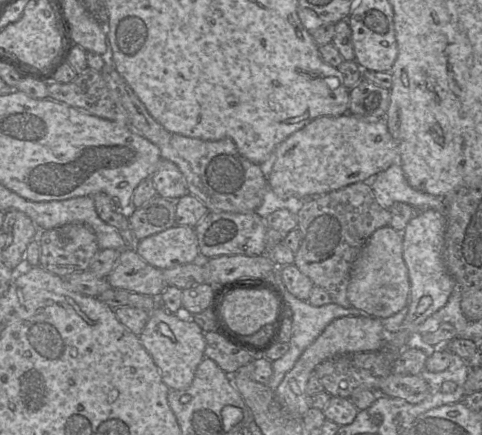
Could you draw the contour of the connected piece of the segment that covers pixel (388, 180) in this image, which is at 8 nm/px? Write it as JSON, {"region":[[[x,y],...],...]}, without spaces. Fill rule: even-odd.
{"region":[[[399,161],[363,182],[371,186],[377,202],[385,209],[395,202],[404,202],[418,210],[432,208],[445,215],[444,198],[411,187]]]}

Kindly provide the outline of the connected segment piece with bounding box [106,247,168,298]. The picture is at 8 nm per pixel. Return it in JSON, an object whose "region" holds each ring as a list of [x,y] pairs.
{"region":[[[125,247],[106,278],[112,288],[159,298],[168,287],[162,270],[144,261],[134,247]]]}

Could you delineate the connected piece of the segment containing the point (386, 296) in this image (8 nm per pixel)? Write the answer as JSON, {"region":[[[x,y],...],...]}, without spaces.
{"region":[[[390,225],[377,228],[366,240],[350,269],[347,297],[351,305],[378,318],[389,317],[400,311],[406,303],[410,305],[410,281],[408,268],[403,259],[403,230],[397,231]]]}

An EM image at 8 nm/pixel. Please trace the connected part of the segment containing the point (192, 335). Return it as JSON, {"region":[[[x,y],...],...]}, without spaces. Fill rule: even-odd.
{"region":[[[162,306],[150,312],[139,339],[160,369],[164,383],[170,390],[184,390],[193,382],[197,367],[205,357],[206,341],[203,330],[194,321],[184,321]]]}

